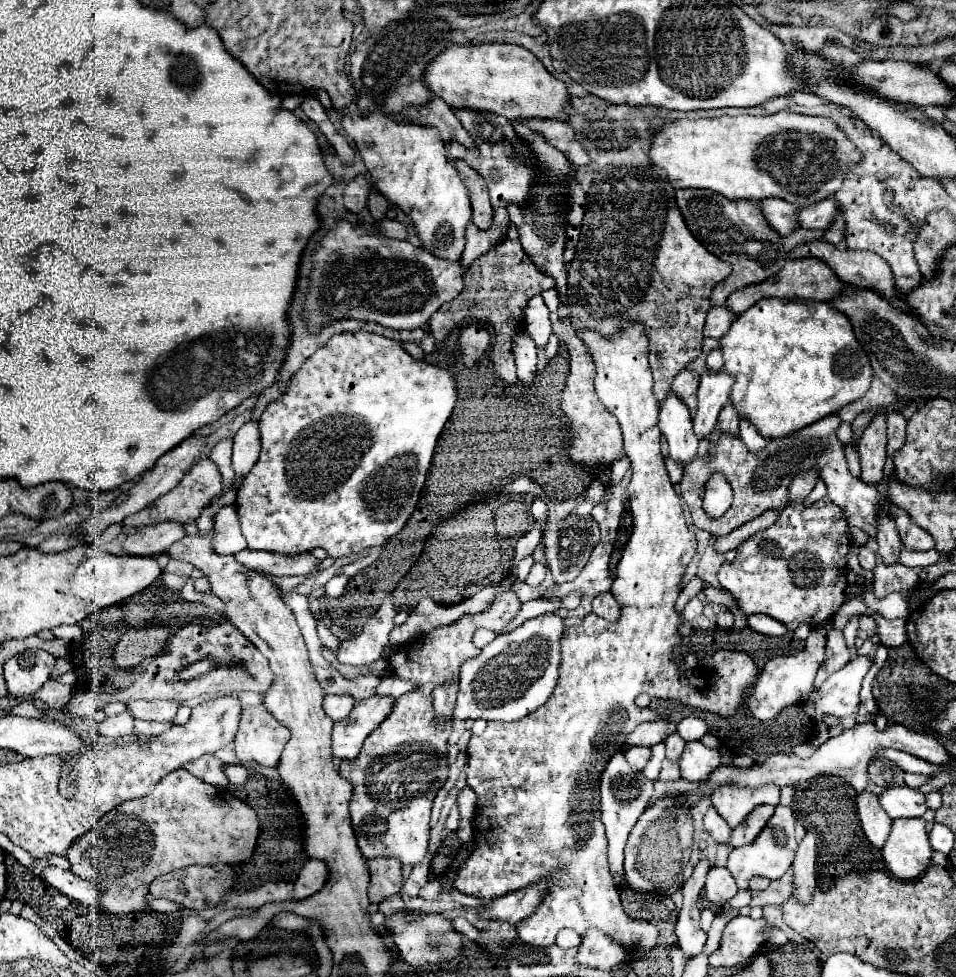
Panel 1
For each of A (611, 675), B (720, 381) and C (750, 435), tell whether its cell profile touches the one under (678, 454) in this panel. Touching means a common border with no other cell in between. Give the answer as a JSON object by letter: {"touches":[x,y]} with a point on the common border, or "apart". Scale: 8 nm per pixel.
{"A":{"touches":[657,418]},"B":{"touches":[692,428]},"C":"apart"}

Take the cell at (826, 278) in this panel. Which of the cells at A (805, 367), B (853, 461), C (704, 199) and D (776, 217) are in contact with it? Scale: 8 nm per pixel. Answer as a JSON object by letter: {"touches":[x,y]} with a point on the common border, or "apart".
{"A":{"touches":[783,298]},"B":"apart","C":{"touches":[755,283]},"D":"apart"}

